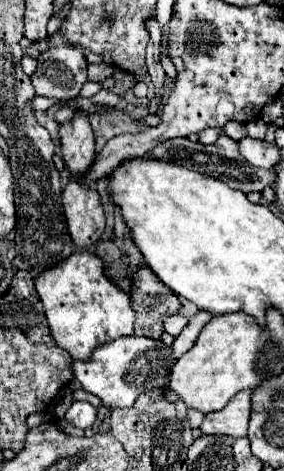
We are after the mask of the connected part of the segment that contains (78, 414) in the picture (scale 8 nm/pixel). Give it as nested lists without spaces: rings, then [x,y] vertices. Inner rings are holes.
[[[75,401],[69,411],[65,413],[65,419],[75,425],[75,427],[81,427],[81,429],[87,429],[93,425],[93,421],[97,419],[97,409],[87,403],[87,401]]]

